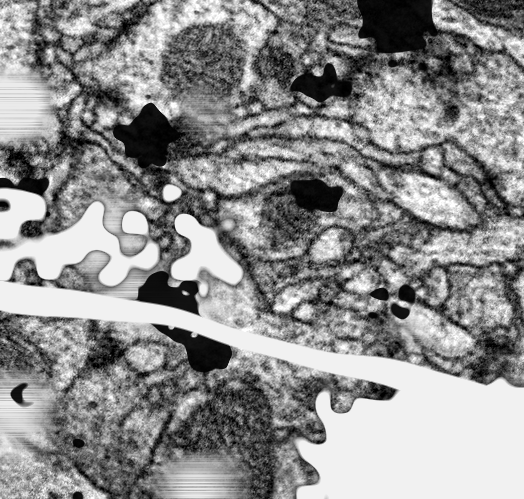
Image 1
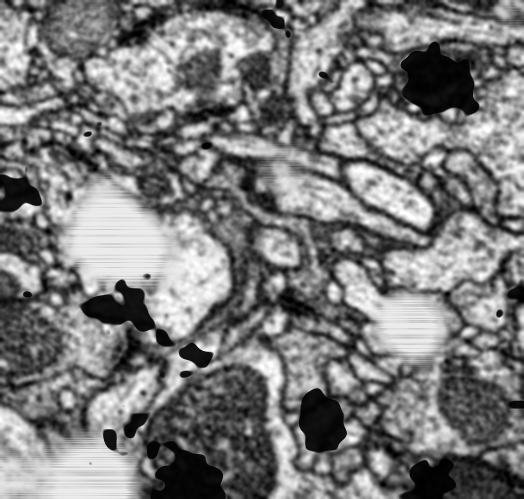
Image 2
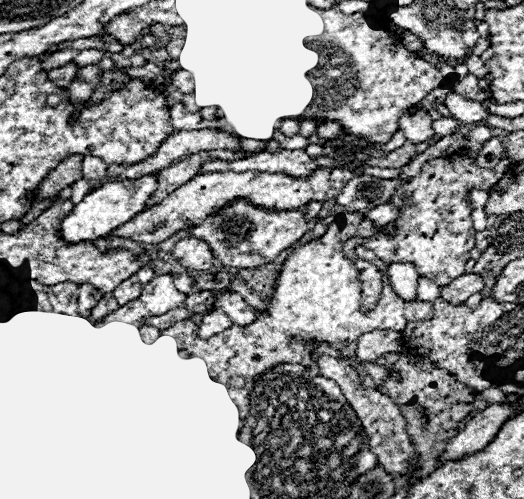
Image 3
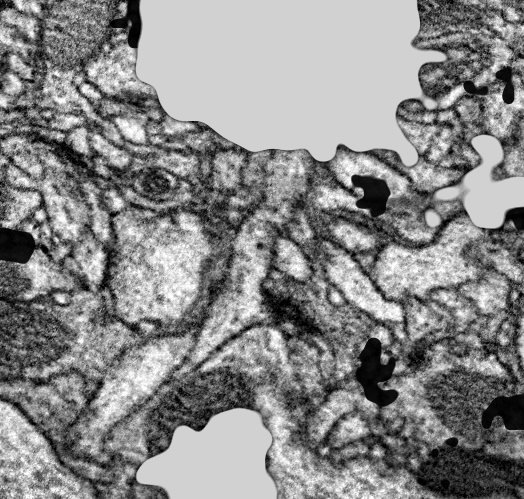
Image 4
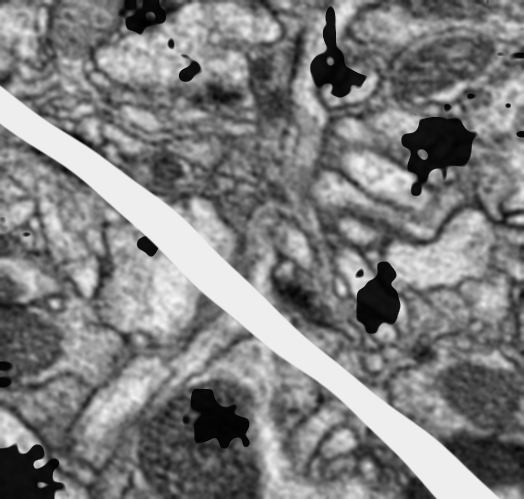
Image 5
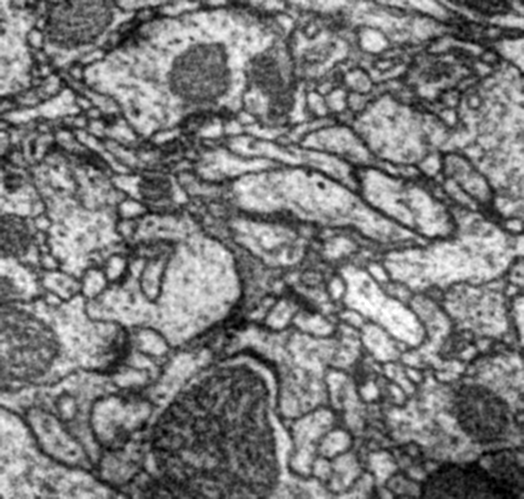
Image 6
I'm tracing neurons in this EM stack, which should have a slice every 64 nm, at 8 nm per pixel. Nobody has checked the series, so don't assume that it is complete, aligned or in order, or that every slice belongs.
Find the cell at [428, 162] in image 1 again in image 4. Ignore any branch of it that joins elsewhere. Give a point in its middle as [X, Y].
[441, 145]

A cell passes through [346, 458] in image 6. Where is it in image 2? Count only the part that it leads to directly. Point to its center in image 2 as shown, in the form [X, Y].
[352, 459]

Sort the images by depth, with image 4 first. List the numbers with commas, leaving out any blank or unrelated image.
4, 5, 2, 6, 3, 1

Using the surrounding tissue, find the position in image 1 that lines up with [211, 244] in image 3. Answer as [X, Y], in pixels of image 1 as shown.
[314, 234]

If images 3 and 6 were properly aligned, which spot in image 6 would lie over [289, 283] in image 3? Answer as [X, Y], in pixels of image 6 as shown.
[234, 283]

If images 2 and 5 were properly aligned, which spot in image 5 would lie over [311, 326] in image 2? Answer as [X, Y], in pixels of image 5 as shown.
[319, 317]

